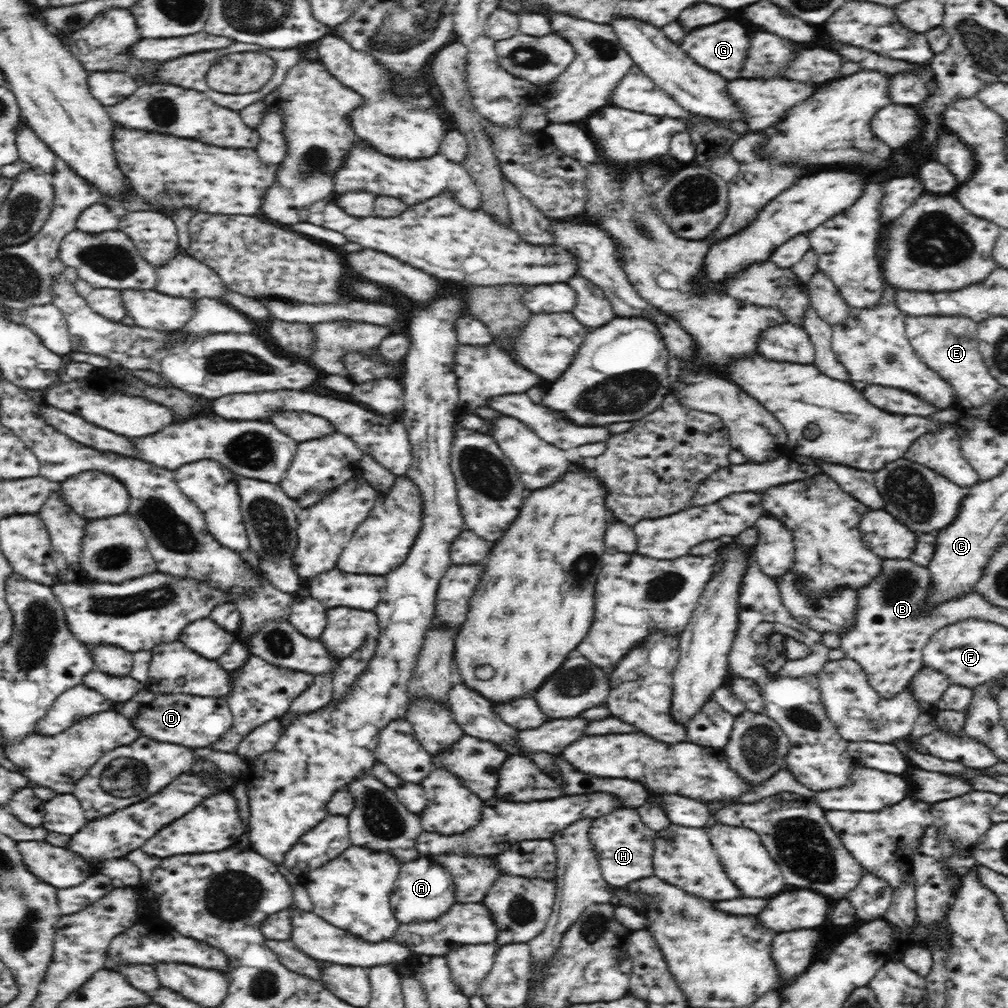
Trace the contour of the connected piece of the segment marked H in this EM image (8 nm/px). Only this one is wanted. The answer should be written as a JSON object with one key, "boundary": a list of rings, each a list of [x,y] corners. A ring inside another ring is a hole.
{"boundary":[[[620,808],[612,814],[600,816],[590,826],[590,841],[598,854],[604,880],[612,887],[625,887],[627,884],[654,876],[654,840],[656,832],[650,830],[638,816],[634,808]]]}

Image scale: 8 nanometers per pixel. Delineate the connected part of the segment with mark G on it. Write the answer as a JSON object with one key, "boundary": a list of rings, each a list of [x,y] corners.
{"boundary":[[[718,22],[712,26],[704,26],[688,31],[680,40],[684,52],[701,67],[717,72],[727,80],[742,78],[740,72],[744,68],[746,52],[750,46],[750,34],[744,26],[736,22]]]}

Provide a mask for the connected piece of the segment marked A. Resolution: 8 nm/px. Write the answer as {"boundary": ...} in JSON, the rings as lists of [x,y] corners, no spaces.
{"boundary":[[[427,856],[411,861],[401,864],[400,874],[390,898],[392,910],[396,918],[406,924],[414,920],[436,920],[442,912],[446,912],[454,904],[456,889],[452,883],[452,875]]]}

